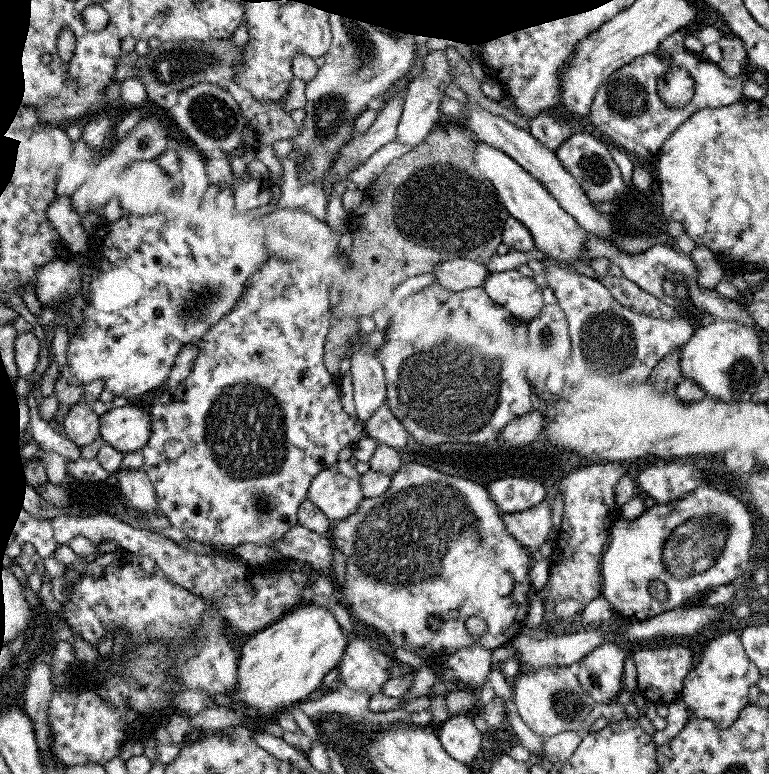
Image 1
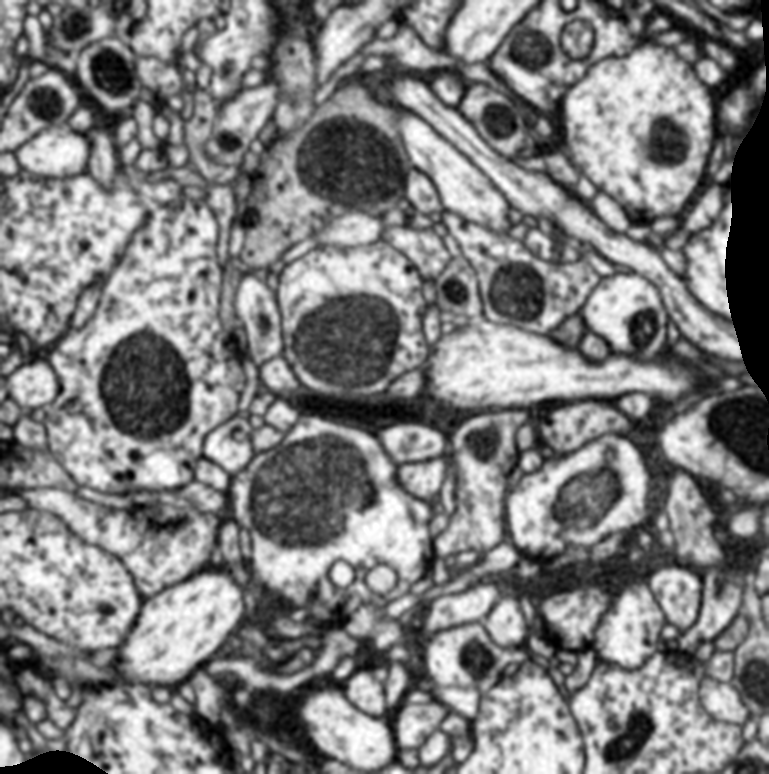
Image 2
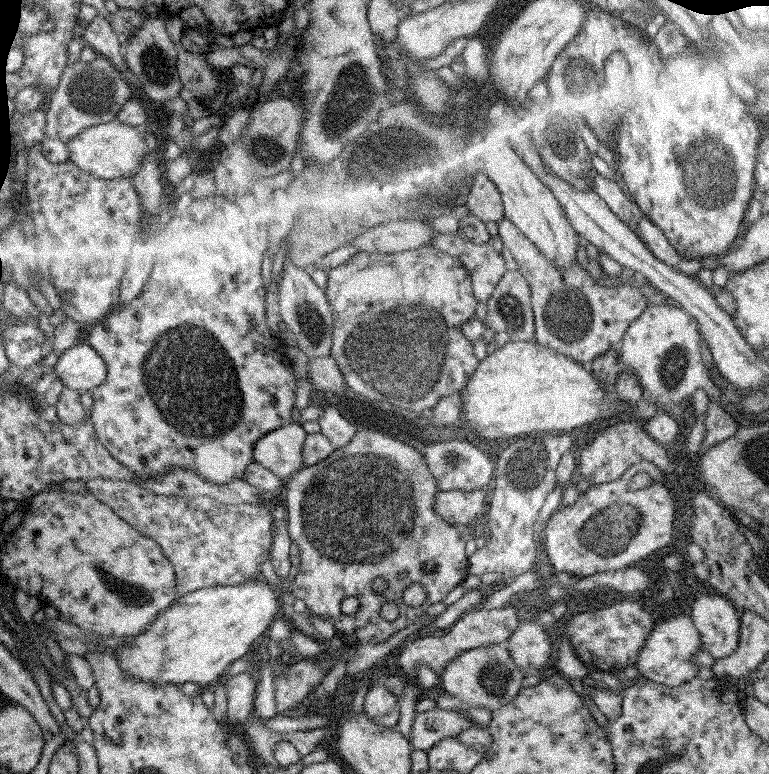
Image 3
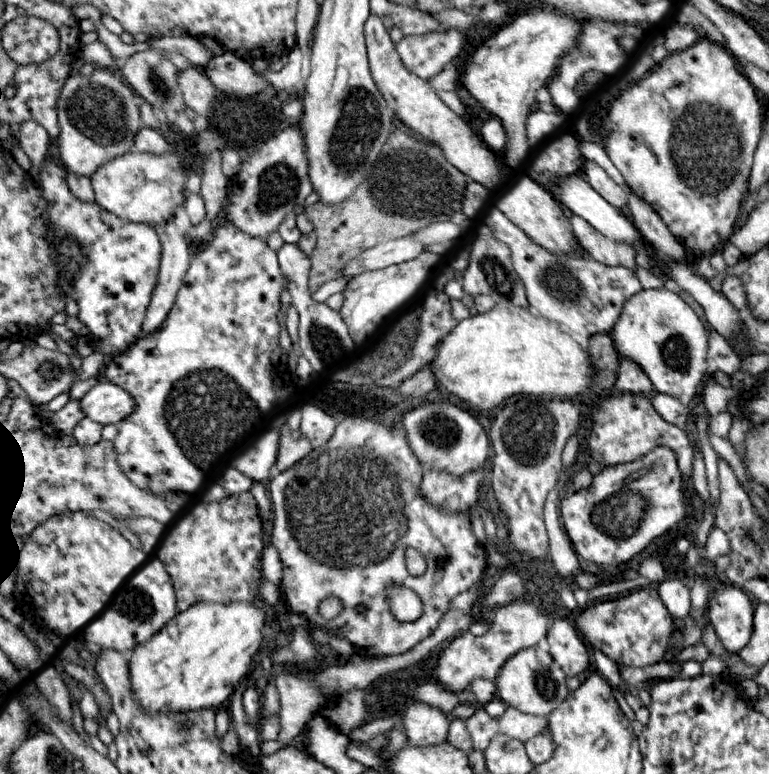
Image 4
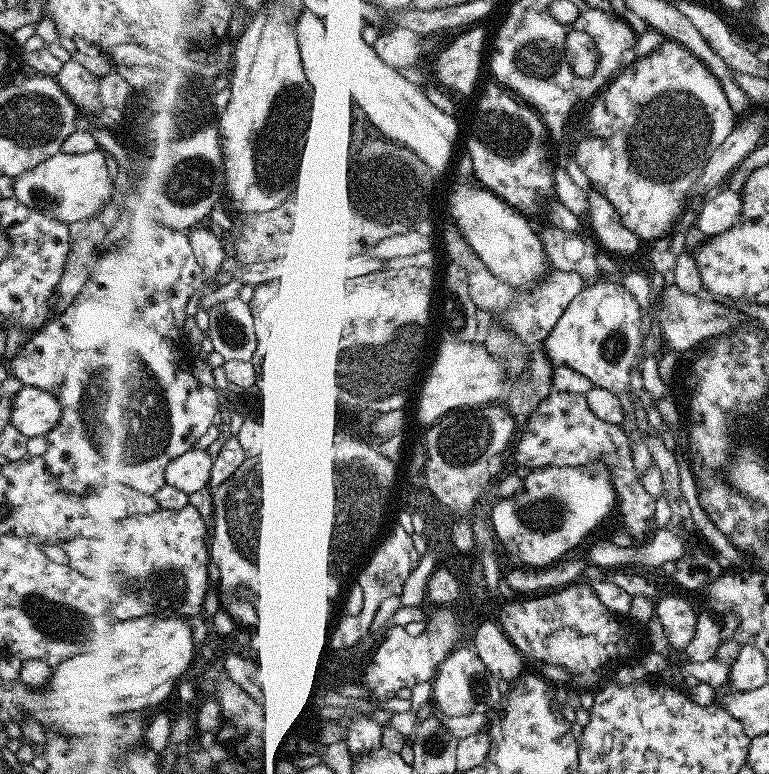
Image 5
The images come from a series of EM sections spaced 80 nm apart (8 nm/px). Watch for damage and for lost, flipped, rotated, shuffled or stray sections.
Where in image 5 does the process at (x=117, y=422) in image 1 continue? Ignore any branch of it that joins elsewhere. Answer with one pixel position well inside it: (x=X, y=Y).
(x=35, y=412)

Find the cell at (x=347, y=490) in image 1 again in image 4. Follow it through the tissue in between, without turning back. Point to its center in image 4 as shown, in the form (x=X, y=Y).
(x=256, y=457)

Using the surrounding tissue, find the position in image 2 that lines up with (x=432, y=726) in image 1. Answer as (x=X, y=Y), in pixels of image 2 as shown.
(x=340, y=677)

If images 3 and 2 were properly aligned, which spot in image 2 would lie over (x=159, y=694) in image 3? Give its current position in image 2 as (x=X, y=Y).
(x=131, y=703)

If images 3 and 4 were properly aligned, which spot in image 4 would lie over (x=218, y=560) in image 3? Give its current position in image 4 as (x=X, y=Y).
(x=212, y=568)

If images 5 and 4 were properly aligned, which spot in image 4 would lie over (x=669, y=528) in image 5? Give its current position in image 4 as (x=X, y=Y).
(x=725, y=526)

